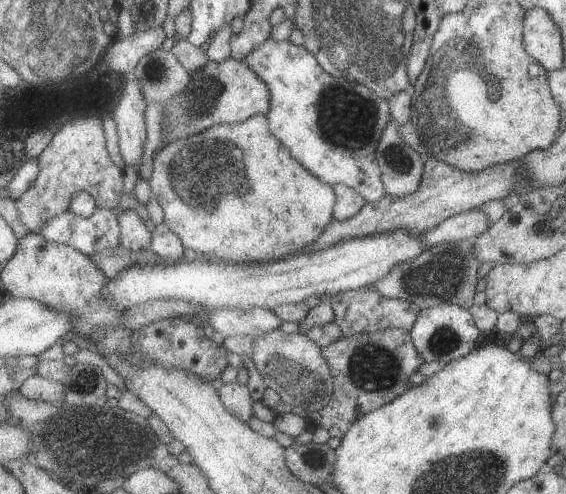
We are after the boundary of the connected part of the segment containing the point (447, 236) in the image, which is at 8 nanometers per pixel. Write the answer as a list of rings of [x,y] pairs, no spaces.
[[[468,210],[467,212],[450,216],[420,236],[422,236],[427,247],[430,248],[436,244],[450,243],[465,240],[466,238],[476,239],[490,227],[488,218],[486,213],[481,210]]]

